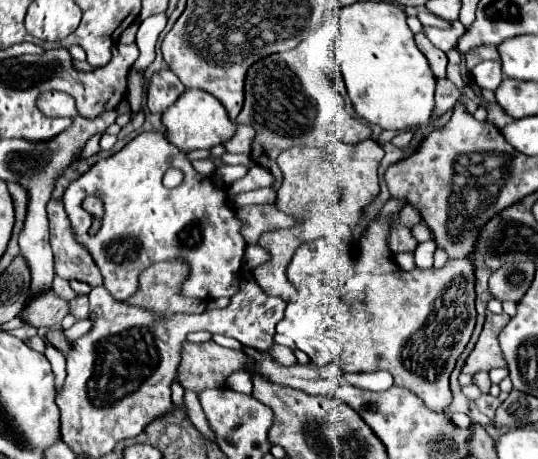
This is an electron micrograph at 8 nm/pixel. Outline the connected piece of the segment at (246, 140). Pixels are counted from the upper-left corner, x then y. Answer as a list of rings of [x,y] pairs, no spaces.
[[[239,124],[235,136],[229,142],[225,142],[225,148],[227,148],[227,152],[245,152],[245,154],[249,154],[253,138],[255,138],[255,130],[251,126]]]

